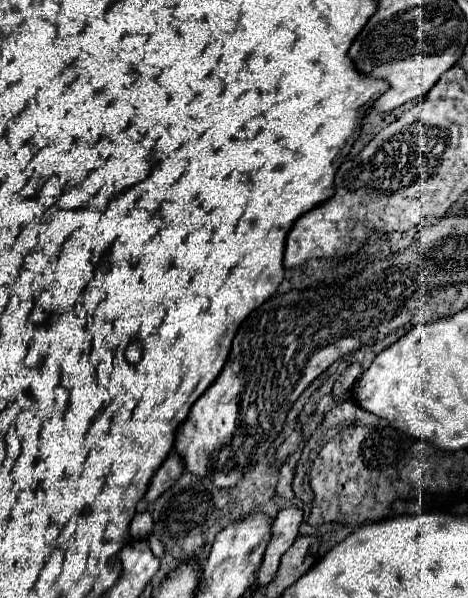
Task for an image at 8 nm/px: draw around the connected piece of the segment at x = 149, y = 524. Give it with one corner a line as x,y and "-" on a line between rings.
141,511
131,521
131,535
135,539
145,539
153,531
153,517
149,511

